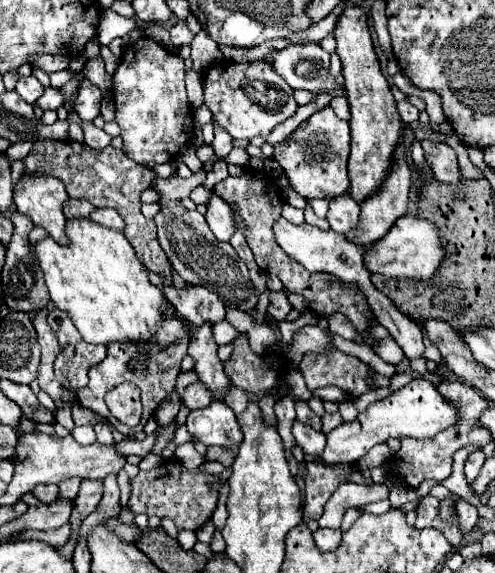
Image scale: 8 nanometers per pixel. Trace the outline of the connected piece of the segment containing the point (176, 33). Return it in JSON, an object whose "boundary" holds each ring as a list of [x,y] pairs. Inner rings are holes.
{"boundary":[[[178,19],[176,25],[170,29],[170,37],[172,37],[172,43],[180,47],[180,45],[184,45],[184,43],[190,43],[190,41],[194,39],[194,33],[188,29],[186,21]]]}

